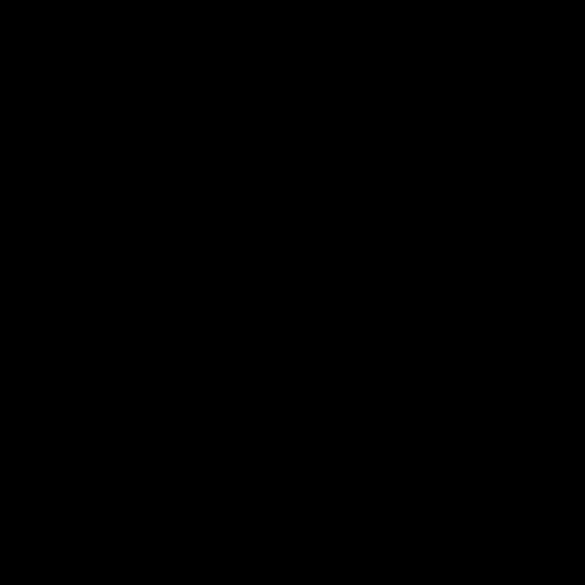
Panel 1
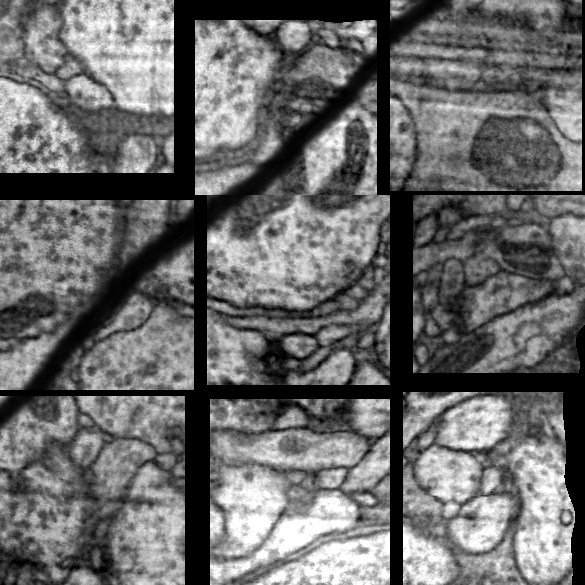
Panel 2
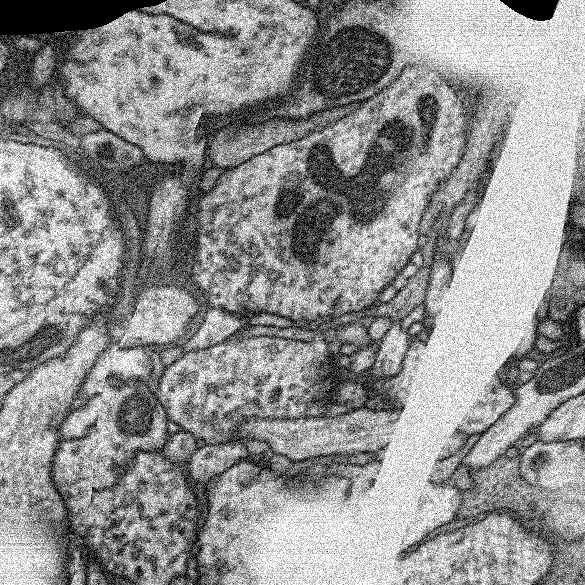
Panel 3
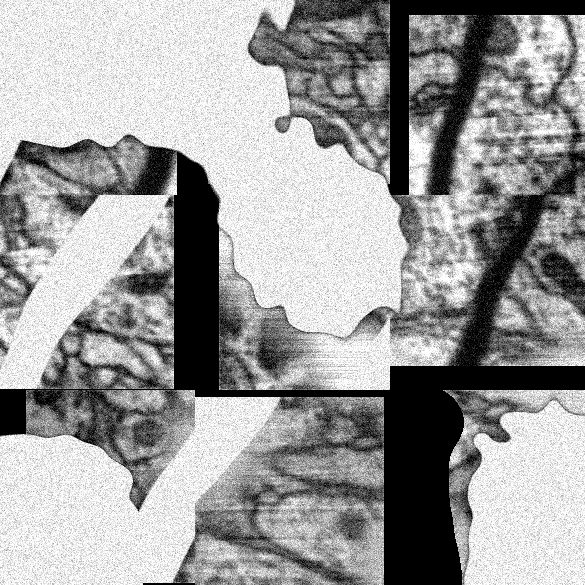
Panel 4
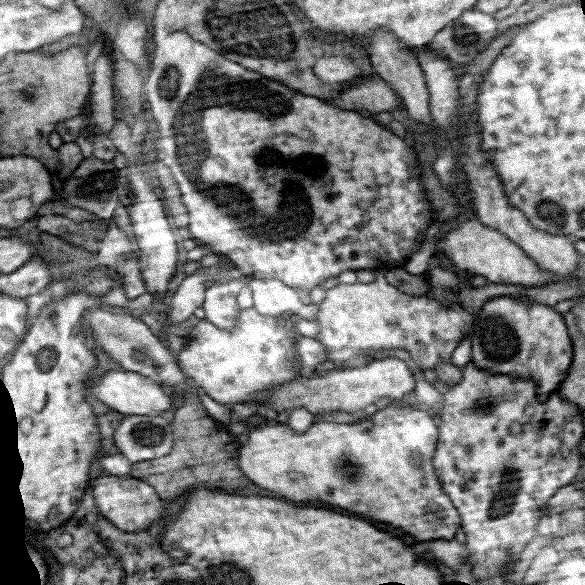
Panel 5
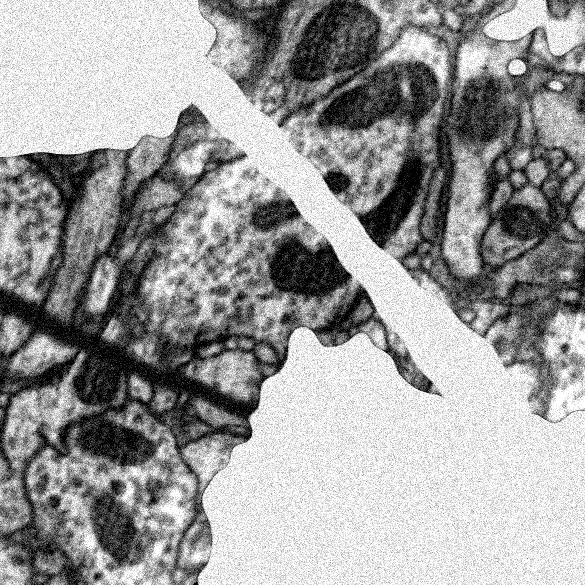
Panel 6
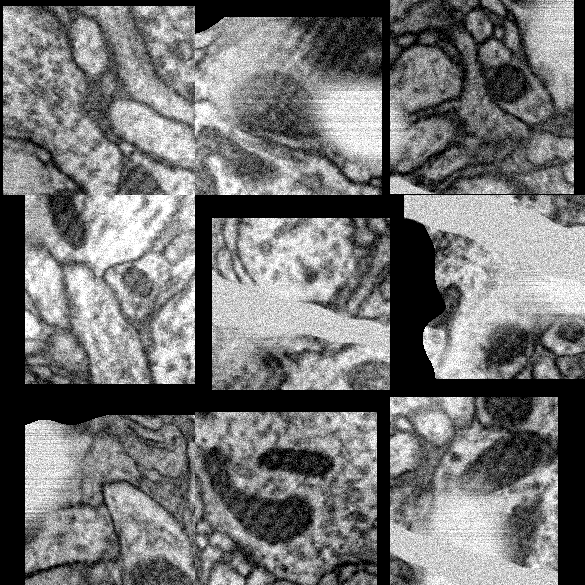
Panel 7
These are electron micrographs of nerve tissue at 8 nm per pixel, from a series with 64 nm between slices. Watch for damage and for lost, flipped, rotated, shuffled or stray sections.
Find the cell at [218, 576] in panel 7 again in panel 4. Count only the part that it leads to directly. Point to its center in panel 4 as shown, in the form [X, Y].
[8, 328]

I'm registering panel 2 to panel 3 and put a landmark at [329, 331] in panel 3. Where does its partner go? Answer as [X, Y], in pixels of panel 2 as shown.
[265, 325]

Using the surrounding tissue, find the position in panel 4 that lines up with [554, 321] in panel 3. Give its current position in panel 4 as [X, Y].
[338, 80]

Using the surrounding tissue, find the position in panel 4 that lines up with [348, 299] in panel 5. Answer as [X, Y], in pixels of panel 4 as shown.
[413, 346]

